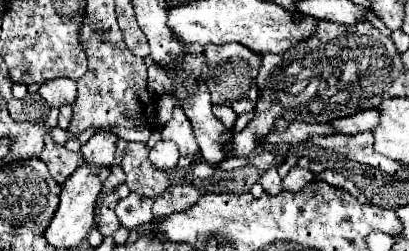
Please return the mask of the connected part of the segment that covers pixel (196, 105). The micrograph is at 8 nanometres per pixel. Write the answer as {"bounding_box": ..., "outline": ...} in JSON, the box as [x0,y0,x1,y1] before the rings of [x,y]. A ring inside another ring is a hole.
{"bounding_box":[184,84,232,166],"outline":[[[200,84],[198,96],[186,102],[184,114],[192,122],[204,162],[208,162],[210,166],[218,166],[220,162],[228,160],[232,152],[232,134],[226,126],[222,126],[222,122],[218,122],[218,118],[214,118],[210,92],[206,90],[206,86]]]}

